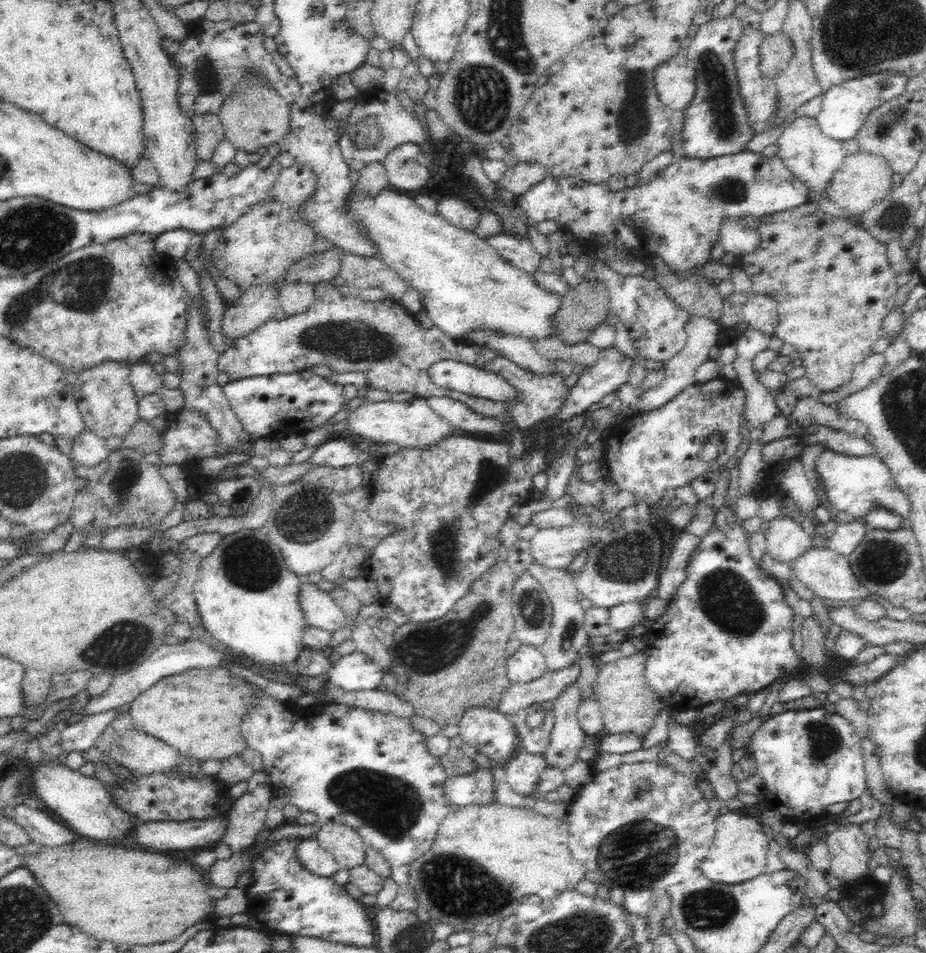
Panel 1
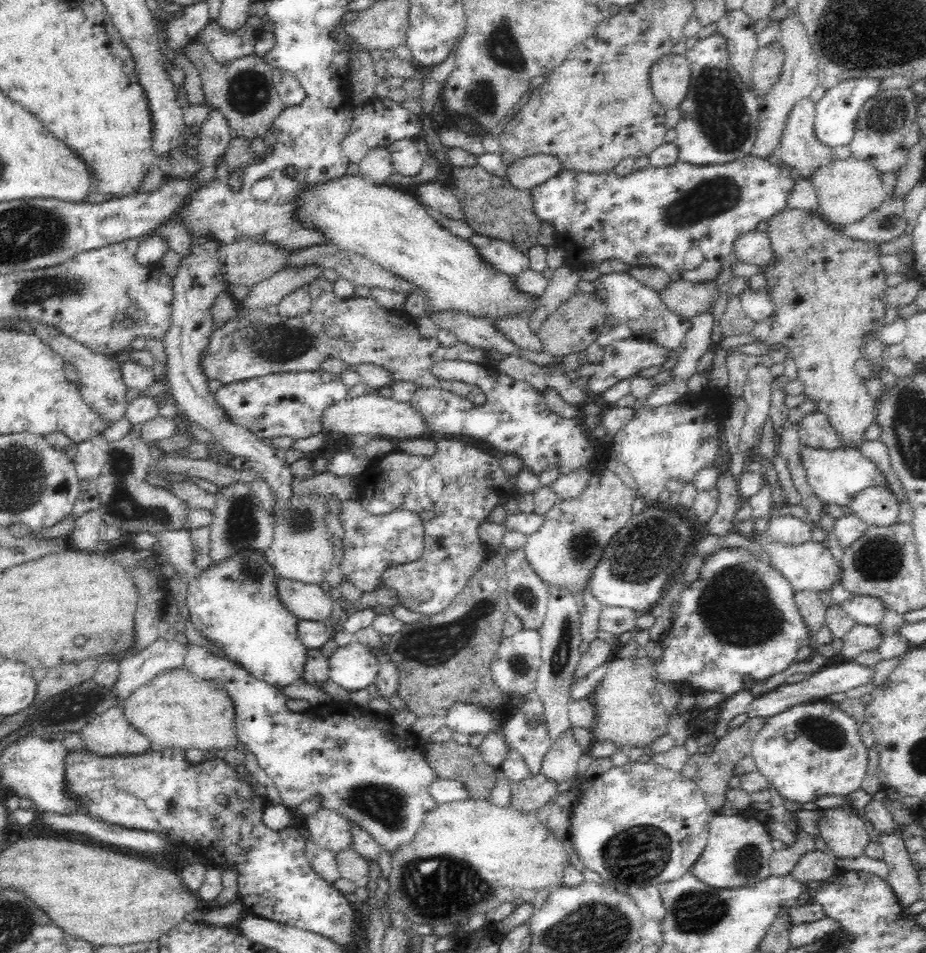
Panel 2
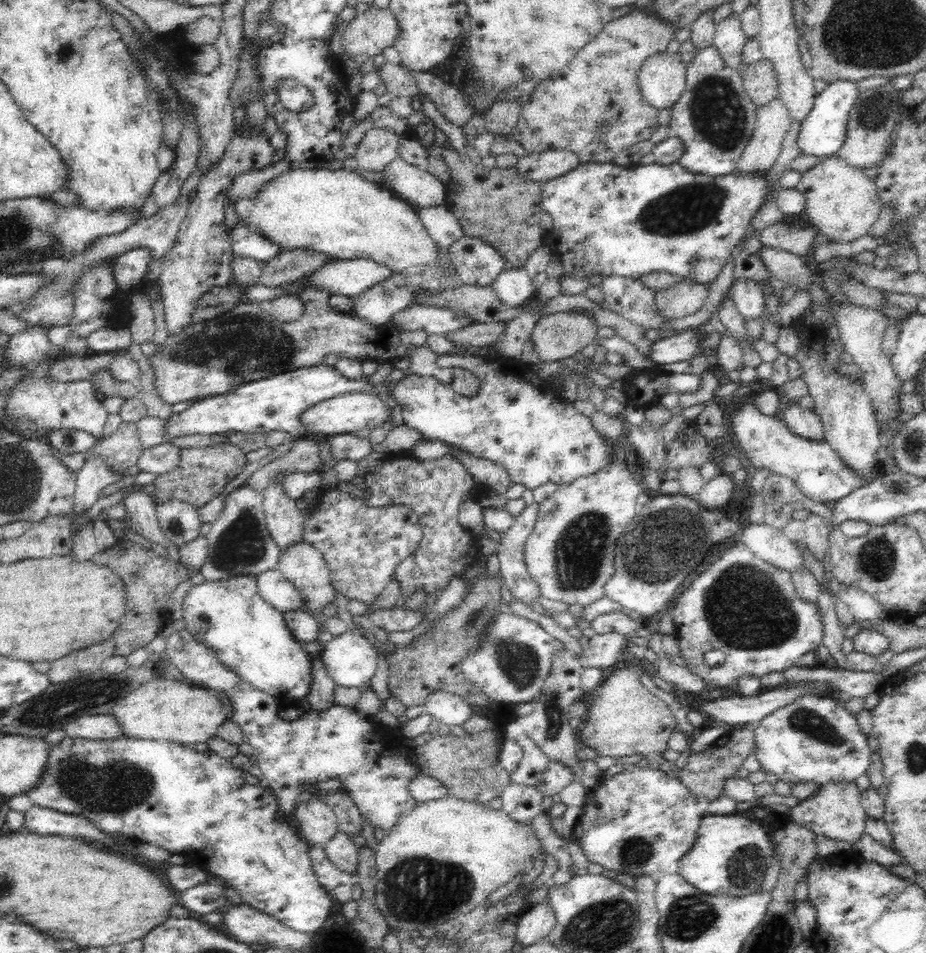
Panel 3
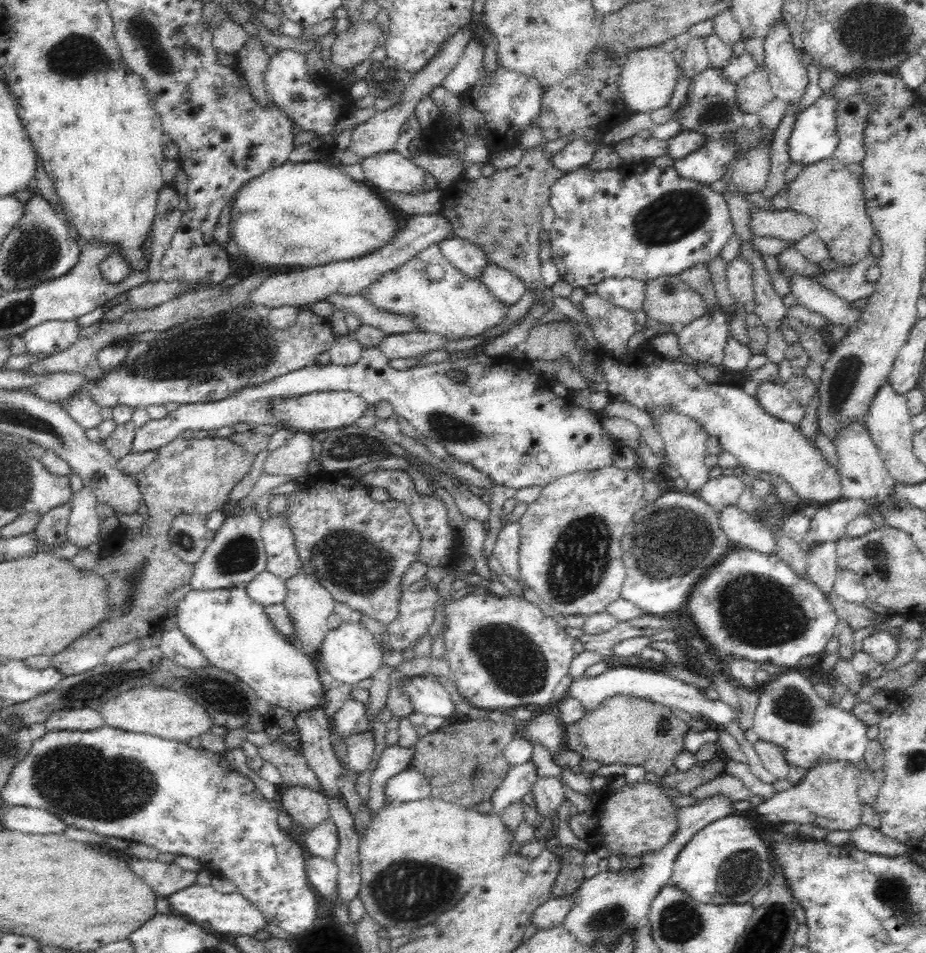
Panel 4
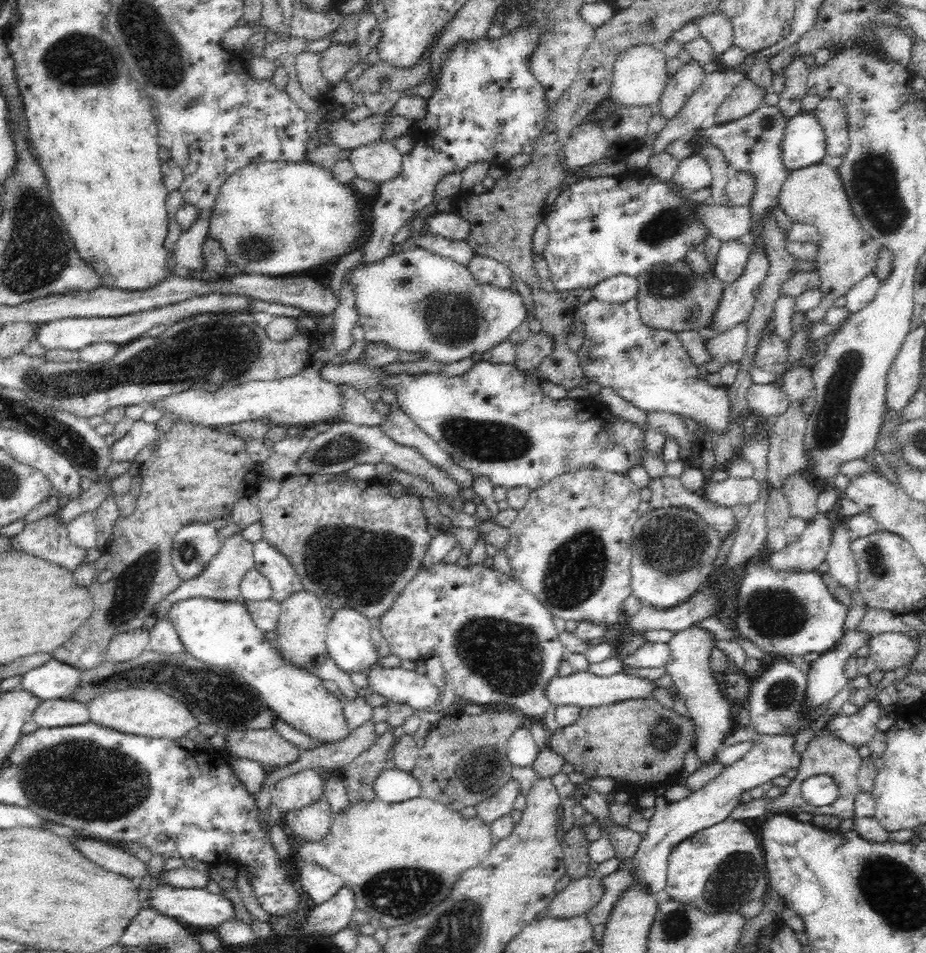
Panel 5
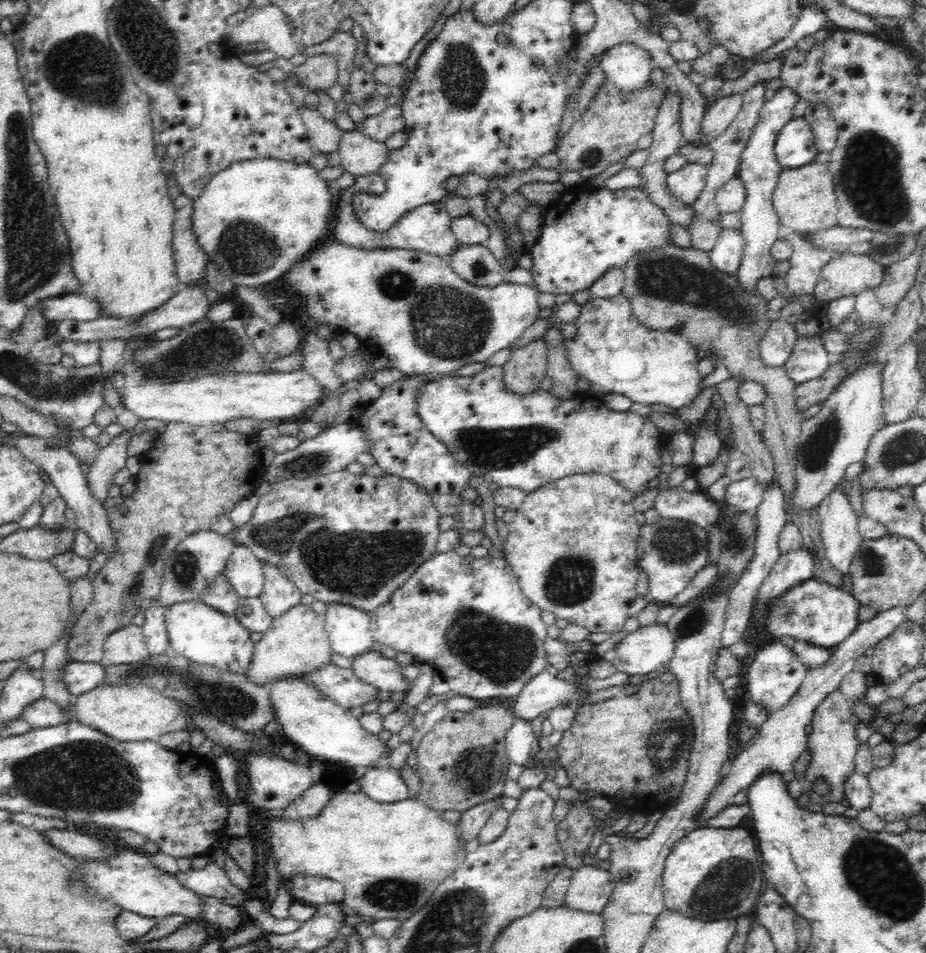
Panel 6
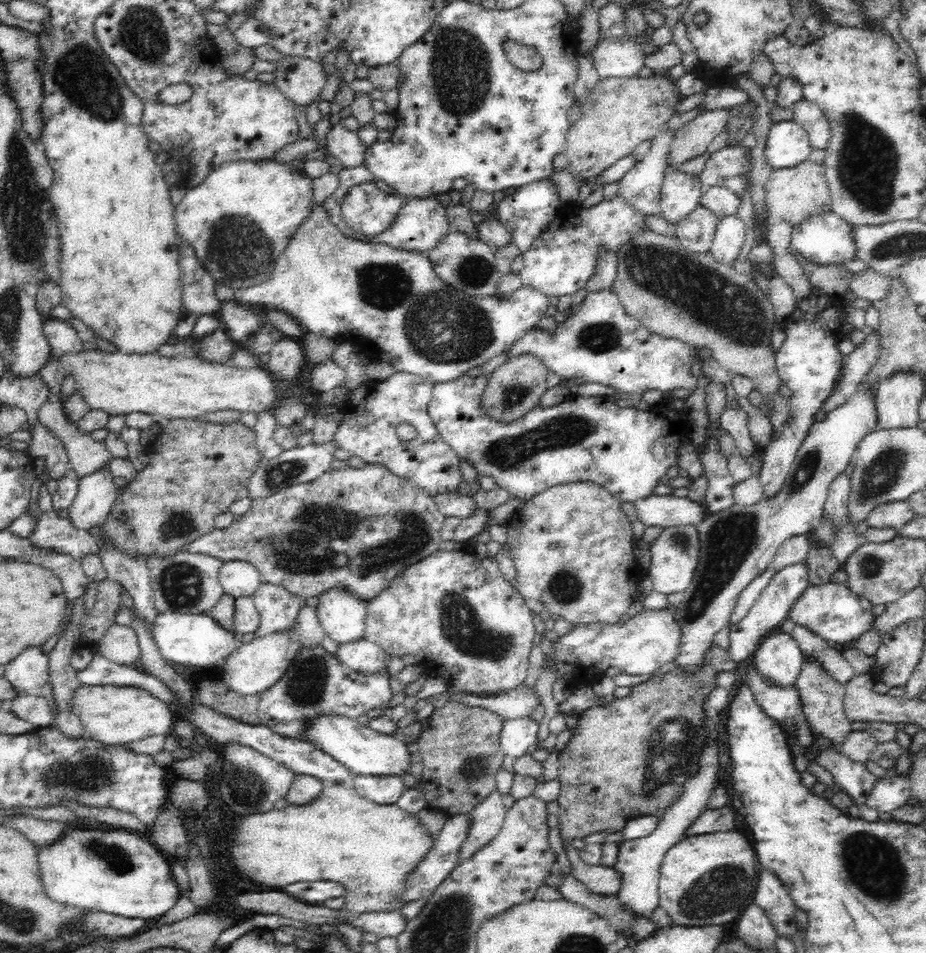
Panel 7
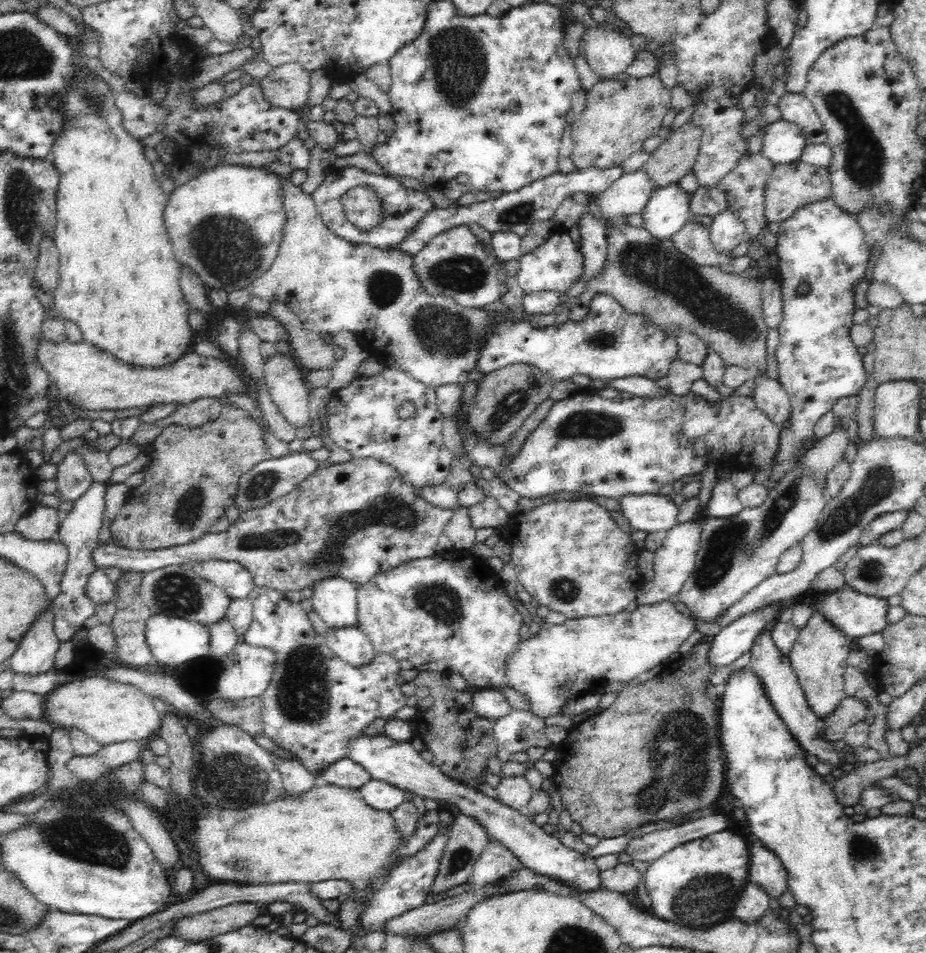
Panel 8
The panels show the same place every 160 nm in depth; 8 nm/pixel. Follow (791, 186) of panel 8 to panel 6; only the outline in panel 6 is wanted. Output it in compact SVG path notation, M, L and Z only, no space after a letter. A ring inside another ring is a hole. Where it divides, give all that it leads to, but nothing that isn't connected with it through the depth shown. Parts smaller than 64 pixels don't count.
M815 160L800 168L783 169L776 182L772 202L778 213L781 228L813 232L839 225L834 179L826 164Z

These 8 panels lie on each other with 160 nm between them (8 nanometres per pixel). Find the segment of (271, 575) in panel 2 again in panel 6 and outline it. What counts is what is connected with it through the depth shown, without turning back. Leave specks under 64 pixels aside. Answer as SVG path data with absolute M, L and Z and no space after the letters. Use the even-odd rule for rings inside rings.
M200 599L176 603L165 609L169 652L199 665L212 665L228 672L246 674L255 643L250 639L251 632L242 626L235 614L226 615ZM296 676L282 677L278 681L266 683L264 687L269 689L269 701L285 736L308 755L324 757L328 762L346 764L361 771L387 765L386 742L364 730L359 719L350 713L350 709L338 706L336 702L326 698L316 686Z

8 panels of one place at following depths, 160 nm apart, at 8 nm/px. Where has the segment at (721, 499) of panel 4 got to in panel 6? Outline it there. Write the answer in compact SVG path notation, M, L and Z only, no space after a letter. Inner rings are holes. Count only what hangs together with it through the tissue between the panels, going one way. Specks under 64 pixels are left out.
M752 476L731 482L725 492L727 505L736 506L742 512L755 512L762 502L765 488Z

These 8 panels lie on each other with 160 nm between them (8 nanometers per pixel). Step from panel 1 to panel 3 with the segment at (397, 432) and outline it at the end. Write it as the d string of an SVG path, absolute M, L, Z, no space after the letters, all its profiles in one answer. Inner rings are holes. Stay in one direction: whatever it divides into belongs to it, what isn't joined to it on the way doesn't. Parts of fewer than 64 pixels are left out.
M353 392L314 404L301 415L301 422L306 427L308 434L317 432L325 436L340 433L355 434L358 430L366 427L375 429L385 422L391 423L392 412L393 410L387 406L386 400L378 397L378 395Z

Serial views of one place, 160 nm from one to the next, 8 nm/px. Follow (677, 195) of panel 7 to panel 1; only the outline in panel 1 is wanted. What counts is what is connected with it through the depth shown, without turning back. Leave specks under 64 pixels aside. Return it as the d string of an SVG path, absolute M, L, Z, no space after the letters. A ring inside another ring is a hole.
M734 12L725 17L711 19L699 26L683 49L683 53L694 61L697 81L696 95L684 110L686 120L682 128L682 145L684 156L688 158L709 159L744 152L746 142L751 141L751 138L756 135L748 124L734 60L734 48L742 36L742 30L744 30L744 25L740 23L740 19L734 15Z

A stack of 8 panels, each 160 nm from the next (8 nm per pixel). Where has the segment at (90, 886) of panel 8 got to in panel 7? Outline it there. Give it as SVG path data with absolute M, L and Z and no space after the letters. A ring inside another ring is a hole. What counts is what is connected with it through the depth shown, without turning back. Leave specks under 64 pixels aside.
M74 825L58 842L40 850L42 886L56 902L84 910L155 920L182 895L171 870L172 861L143 833L105 826Z

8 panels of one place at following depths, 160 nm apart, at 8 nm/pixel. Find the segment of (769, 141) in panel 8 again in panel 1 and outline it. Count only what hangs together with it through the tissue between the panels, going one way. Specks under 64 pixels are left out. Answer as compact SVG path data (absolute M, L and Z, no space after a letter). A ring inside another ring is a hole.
M888 71L859 76L852 80L846 80L841 84L831 87L823 94L820 112L816 116L818 126L828 138L840 141L854 138L870 112L878 108L882 102L900 96L906 90L909 78L900 72Z

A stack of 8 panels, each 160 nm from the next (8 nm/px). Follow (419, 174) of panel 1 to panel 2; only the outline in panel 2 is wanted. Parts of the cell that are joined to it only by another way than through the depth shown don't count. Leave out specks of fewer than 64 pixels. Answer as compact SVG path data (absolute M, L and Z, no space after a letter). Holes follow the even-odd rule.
M423 136L416 139L400 139L389 146L391 159L394 164L394 174L402 176L416 176L426 156L429 156L429 148Z

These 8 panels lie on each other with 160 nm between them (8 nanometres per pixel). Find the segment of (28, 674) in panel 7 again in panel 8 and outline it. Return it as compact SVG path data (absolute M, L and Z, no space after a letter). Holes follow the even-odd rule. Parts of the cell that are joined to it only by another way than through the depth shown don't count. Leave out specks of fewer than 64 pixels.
M52 608L44 610L26 632L18 650L9 658L9 670L18 674L44 674L53 670L54 656L61 643L54 632Z

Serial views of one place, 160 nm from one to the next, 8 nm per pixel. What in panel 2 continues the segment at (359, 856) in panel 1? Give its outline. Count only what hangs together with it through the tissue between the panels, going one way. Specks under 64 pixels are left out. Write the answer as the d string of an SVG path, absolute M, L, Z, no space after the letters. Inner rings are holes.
M324 807L318 808L314 813L305 818L310 834L309 840L335 855L340 850L351 848L353 826L346 817Z

